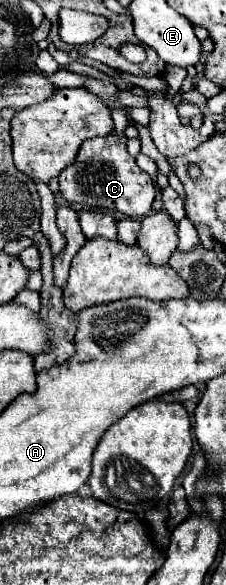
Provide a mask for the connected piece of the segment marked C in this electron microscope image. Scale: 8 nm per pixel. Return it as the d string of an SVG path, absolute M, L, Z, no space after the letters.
M107 135L85 141L75 157L75 163L69 165L59 177L63 199L77 205L91 205L93 209L101 211L119 211L127 217L149 215L155 197L155 185L127 153L125 141L127 137L123 135Z

